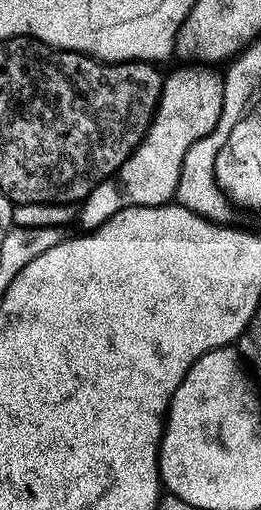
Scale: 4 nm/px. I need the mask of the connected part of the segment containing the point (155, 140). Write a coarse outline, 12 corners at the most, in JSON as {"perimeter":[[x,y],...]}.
{"perimeter":[[211,66],[165,77],[152,124],[80,203],[84,231],[168,205],[226,107]]}

